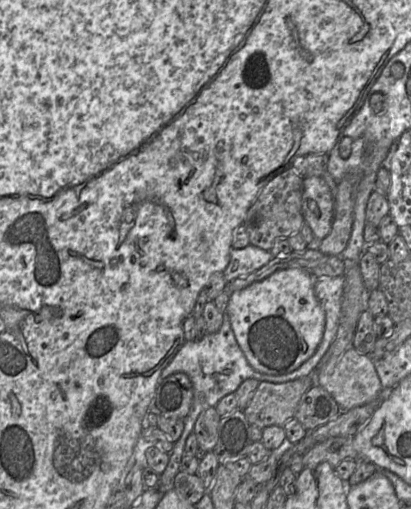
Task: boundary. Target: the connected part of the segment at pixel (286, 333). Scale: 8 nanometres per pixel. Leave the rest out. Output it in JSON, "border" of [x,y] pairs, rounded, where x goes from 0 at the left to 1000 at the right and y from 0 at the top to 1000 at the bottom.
{"border":[[[703,527],[560,578],[550,617],[613,723],[642,735],[701,735],[766,694],[793,635],[791,611],[764,572],[769,550],[752,532]]]}

